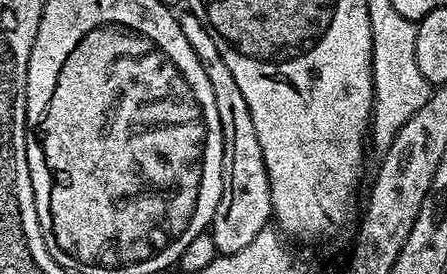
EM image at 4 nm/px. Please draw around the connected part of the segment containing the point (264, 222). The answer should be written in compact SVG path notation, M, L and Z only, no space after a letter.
M200 16L180 18L181 30L187 35L191 47L198 57L209 57L213 65L206 65L205 74L211 79L213 90L217 96L217 110L221 120L221 129L229 141L233 141L233 154L229 157L229 186L225 189L225 194L217 201L217 210L213 213L213 229L211 235L215 239L215 247L218 254L238 253L243 251L243 247L254 244L261 229L270 224L273 211L273 200L269 190L269 175L265 170L265 165L253 165L257 161L257 149L249 145L249 137L245 134L245 129L237 129L237 101L221 89L221 81L229 81L229 77L221 77L225 69L217 65L217 57L213 57L213 46L219 43L218 38L207 28L206 22Z

